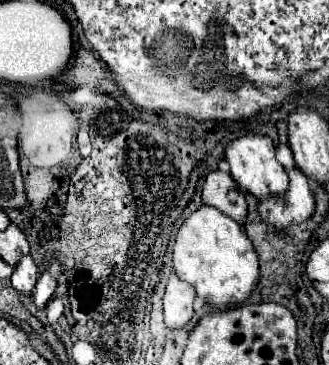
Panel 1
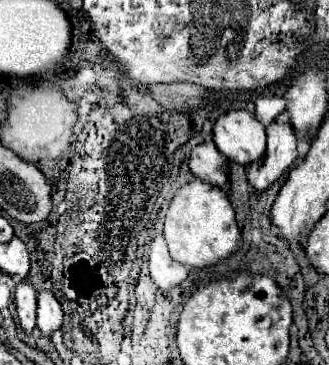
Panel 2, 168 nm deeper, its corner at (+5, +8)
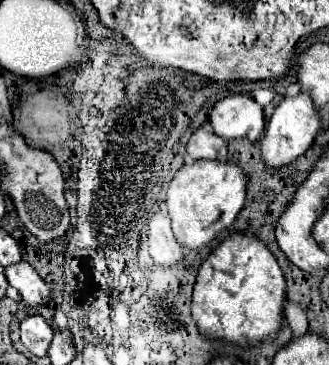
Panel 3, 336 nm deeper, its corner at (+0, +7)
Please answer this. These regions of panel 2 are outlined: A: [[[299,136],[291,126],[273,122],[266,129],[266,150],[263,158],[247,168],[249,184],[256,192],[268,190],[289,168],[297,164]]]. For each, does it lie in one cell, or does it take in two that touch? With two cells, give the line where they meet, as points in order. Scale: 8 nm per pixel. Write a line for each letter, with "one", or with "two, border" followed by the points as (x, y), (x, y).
A: one

